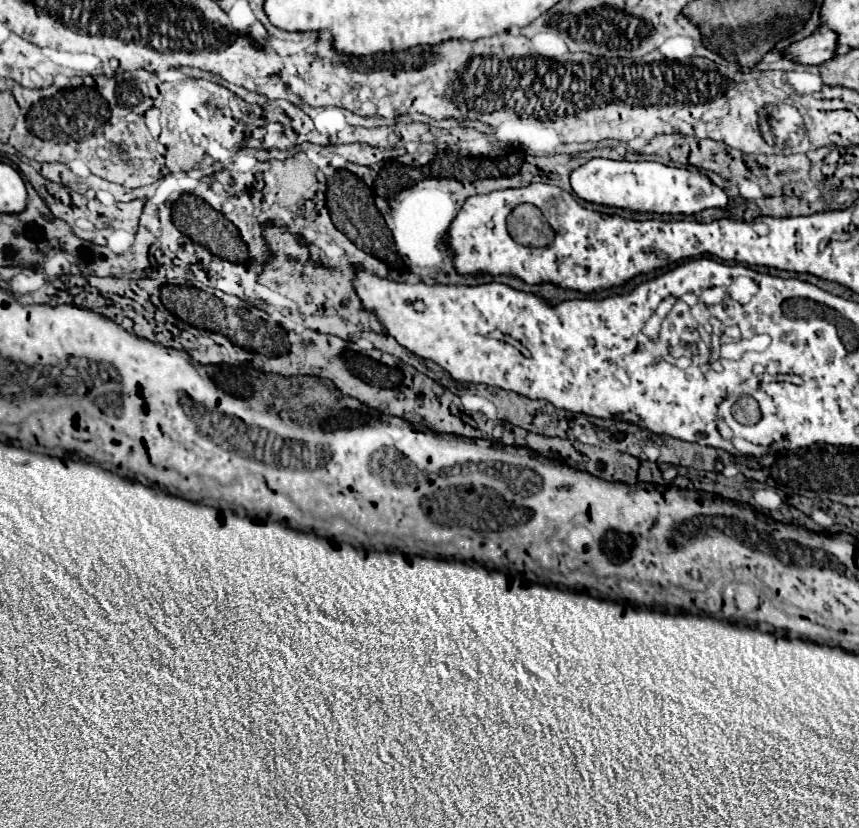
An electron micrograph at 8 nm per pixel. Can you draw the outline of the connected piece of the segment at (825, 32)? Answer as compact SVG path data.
M821 26L813 36L791 44L785 50L785 56L791 56L797 62L803 64L823 64L835 58L837 50L837 32L829 30L827 26Z

